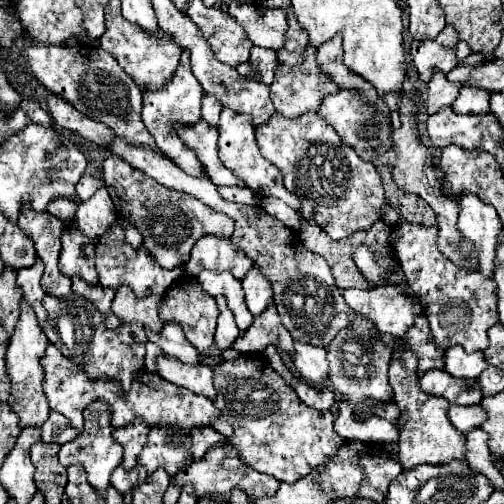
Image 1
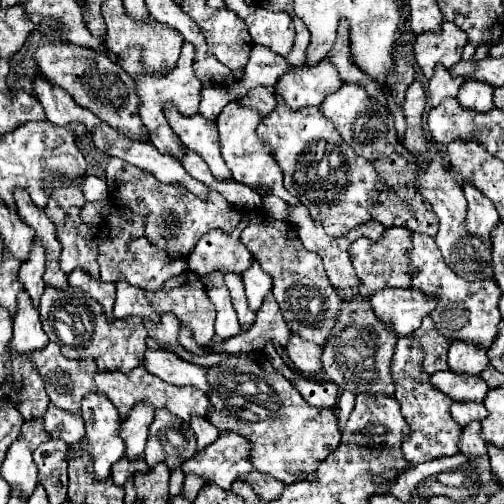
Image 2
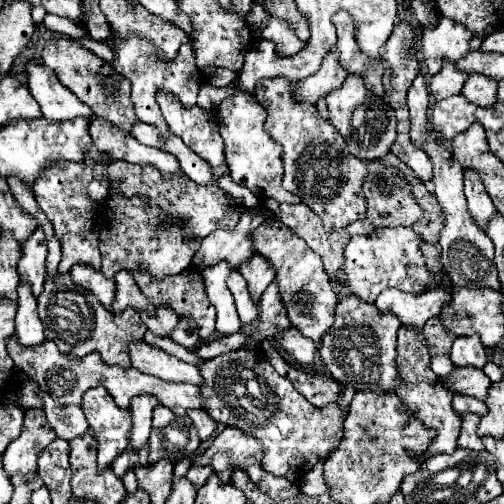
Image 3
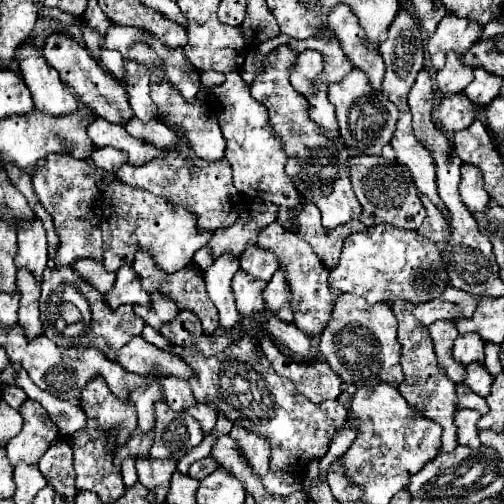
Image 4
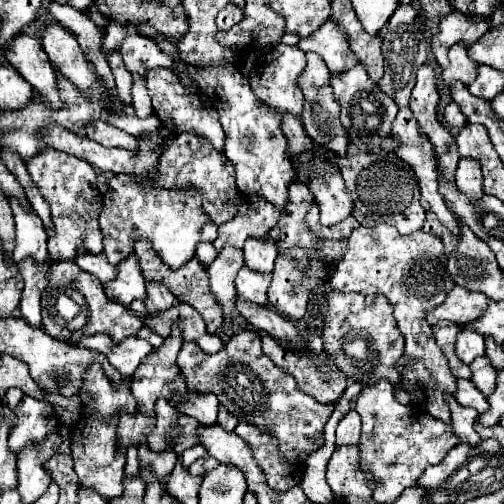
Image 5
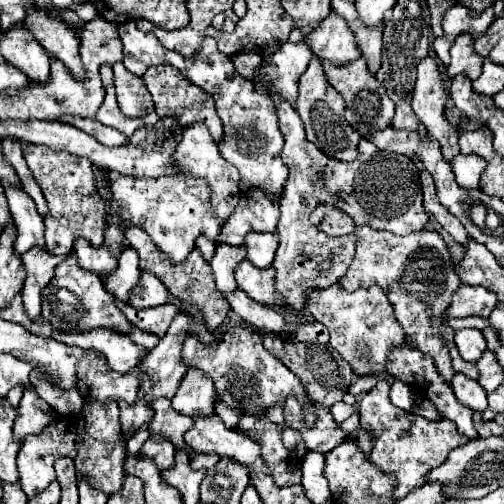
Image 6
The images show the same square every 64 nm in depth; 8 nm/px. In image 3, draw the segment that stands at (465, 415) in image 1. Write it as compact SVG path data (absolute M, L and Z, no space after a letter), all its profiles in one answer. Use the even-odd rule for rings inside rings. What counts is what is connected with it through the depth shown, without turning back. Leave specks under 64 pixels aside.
M454 394L454 404L452 404L452 406L456 408L456 412L458 412L460 416L470 414L470 412L474 412L474 414L478 414L478 416L488 414L488 408L486 408L486 404L484 404L482 400L476 400L476 398L464 396L464 394Z

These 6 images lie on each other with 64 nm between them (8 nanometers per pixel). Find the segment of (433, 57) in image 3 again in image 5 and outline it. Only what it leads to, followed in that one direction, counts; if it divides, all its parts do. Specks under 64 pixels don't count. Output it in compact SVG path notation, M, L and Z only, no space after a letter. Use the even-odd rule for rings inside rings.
M448 12L440 18L440 34L430 42L432 52L442 68L448 66L448 48L456 42L466 42L472 46L484 32L488 32L490 20L480 20L480 16L464 16L462 12Z

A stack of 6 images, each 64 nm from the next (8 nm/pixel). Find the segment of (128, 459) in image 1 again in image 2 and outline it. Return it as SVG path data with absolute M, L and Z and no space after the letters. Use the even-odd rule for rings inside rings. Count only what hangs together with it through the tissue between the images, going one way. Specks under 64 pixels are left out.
M136 404L136 408L132 408L132 412L128 414L128 420L122 422L120 436L126 442L126 456L128 458L134 460L144 452L152 418L154 418L152 408L148 408L146 404Z

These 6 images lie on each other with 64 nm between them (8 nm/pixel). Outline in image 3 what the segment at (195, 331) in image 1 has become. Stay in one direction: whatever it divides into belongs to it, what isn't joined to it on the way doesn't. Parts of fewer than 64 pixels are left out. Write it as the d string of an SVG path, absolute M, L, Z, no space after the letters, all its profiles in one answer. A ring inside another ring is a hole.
M140 268L140 272L136 272L136 284L140 286L140 290L148 296L148 300L158 308L158 306L168 306L174 308L174 312L178 316L186 316L186 318L194 318L198 324L198 332L200 338L206 340L208 336L214 334L214 324L216 324L216 310L212 308L212 304L208 302L208 296L204 292L204 280L200 276L200 270L196 268L186 268L184 272L176 274L176 276L166 276L164 280L148 280L148 272L144 272L144 268Z

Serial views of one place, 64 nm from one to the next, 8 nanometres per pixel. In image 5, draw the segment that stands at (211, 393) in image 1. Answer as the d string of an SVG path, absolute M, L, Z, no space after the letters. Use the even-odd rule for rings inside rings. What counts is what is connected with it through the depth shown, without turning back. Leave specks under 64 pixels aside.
M84 336L84 340L80 340L80 346L104 354L122 376L132 376L140 362L152 352L152 346L136 336L130 336L120 344L112 344L108 336Z

